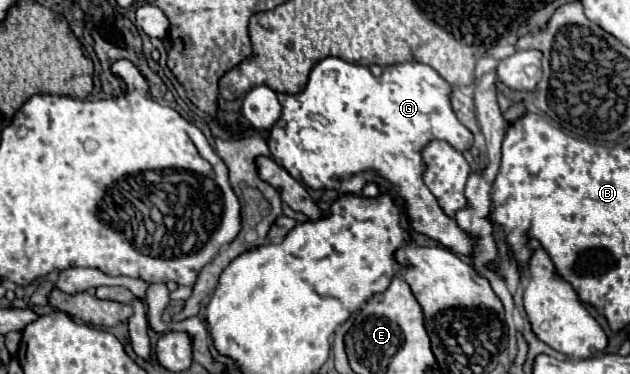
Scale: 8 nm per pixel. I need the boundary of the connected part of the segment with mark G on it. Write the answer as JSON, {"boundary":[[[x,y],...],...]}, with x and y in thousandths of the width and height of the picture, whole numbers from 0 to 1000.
{"boundary":[[[514,155],[508,160],[495,193],[486,235],[473,251],[441,251],[448,278],[448,310],[435,332],[429,353],[429,406],[432,422],[457,455],[470,481],[479,492],[498,503],[498,476],[533,476],[549,481],[571,460],[590,460],[597,471],[606,471],[619,492],[629,497],[632,524],[641,540],[651,610],[695,642],[702,658],[714,663],[724,679],[746,684],[752,663],[752,642],[740,631],[721,583],[708,578],[702,556],[695,556],[695,540],[689,535],[689,519],[676,503],[670,481],[670,385],[676,374],[708,374],[730,406],[743,401],[749,390],[749,353],[724,316],[717,283],[714,283],[714,246],[717,230],[702,214],[702,203],[667,166],[638,166],[613,176],[603,203],[590,203],[590,193],[581,176],[556,171],[543,155]]]}

